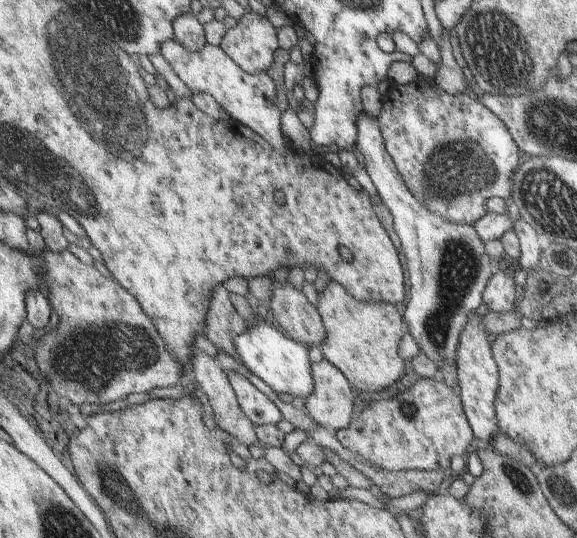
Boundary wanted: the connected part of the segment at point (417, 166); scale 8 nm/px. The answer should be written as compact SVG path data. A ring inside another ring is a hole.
M391 80L380 104L376 124L384 148L406 188L432 212L437 212L455 223L473 225L488 212L491 199L511 197L511 187L514 186L511 175L515 175L516 169L524 162L525 155L502 120L491 113L483 103L478 103L473 96L465 94L448 95L436 83L429 81L413 80L399 85Z

